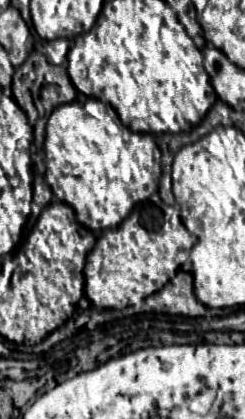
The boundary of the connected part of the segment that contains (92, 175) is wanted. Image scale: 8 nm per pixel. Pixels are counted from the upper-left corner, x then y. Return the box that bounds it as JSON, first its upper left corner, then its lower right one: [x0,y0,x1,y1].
[43,102,160,232]

